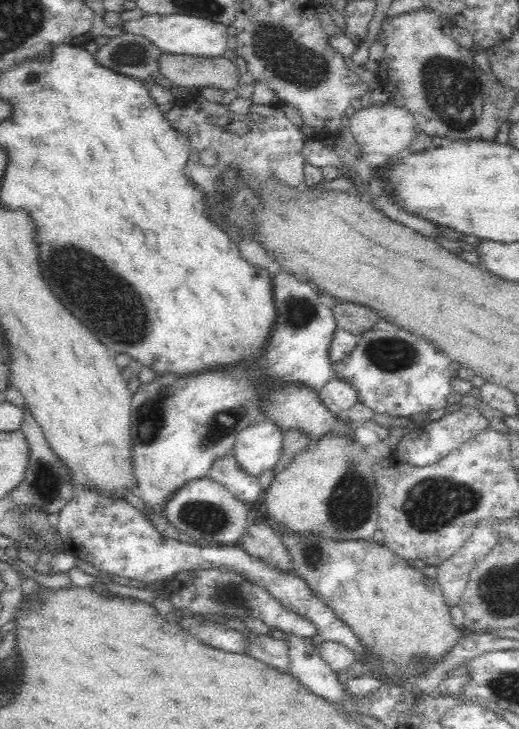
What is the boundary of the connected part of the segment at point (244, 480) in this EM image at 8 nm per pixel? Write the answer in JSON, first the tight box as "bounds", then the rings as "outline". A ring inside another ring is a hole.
{"bounds":[210,452,264,504],"outline":[[[232,452],[228,456],[216,460],[216,464],[212,464],[210,478],[214,482],[222,484],[224,488],[228,488],[238,500],[242,500],[246,504],[250,504],[250,502],[262,502],[264,490],[260,486],[260,478],[244,474],[238,468]]]}

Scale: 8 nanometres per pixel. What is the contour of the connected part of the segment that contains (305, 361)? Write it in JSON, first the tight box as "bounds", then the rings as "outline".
{"bounds":[264,272,338,396],"outline":[[[286,272],[274,276],[278,318],[276,330],[272,332],[272,342],[268,344],[268,354],[264,356],[264,364],[268,368],[268,376],[282,376],[284,380],[312,384],[312,388],[320,390],[324,396],[324,384],[332,380],[334,362],[330,360],[330,348],[338,330],[338,322],[334,310],[320,302],[322,294],[310,286],[312,284],[300,282]]]}

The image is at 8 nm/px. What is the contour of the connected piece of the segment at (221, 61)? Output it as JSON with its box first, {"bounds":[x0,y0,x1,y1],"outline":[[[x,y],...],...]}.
{"bounds":[156,54,244,94],"outline":[[[162,54],[156,58],[160,76],[168,78],[176,90],[190,88],[194,94],[200,88],[218,88],[220,92],[238,90],[244,82],[238,78],[238,66],[232,60],[222,58],[200,58],[186,54]]]}

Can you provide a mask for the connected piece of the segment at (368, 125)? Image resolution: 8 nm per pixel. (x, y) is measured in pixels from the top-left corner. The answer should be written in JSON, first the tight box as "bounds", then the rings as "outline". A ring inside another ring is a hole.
{"bounds":[348,102,416,158],"outline":[[[392,102],[374,104],[368,108],[356,110],[348,122],[350,122],[350,132],[356,138],[360,152],[370,158],[392,158],[398,152],[410,150],[410,142],[416,134],[416,118],[412,116],[412,112],[408,112],[406,108],[394,106]]]}

